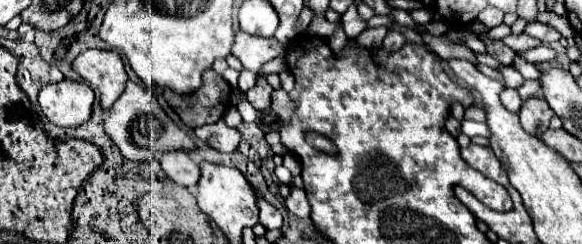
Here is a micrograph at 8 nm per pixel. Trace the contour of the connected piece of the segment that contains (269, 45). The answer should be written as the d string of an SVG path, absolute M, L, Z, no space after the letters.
M239 32L235 36L235 44L231 52L241 60L245 70L251 70L257 76L261 76L261 66L285 54L285 46L281 46L281 42L277 42L275 38L259 38L259 36L249 36L245 32Z

